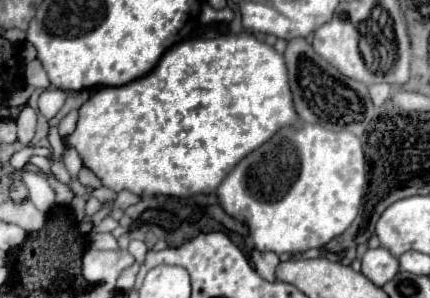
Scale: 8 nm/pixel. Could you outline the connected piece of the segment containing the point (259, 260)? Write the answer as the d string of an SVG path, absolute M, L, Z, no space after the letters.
M253 247L251 259L253 259L253 263L255 263L257 273L259 273L263 279L275 281L275 267L279 265L279 255L277 255L277 253L271 253L271 251L257 251L257 249Z

